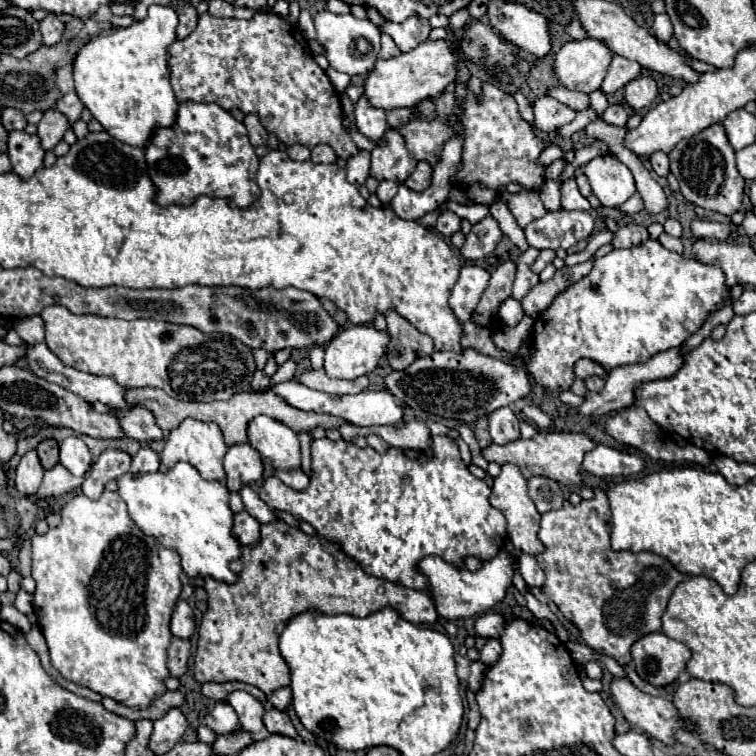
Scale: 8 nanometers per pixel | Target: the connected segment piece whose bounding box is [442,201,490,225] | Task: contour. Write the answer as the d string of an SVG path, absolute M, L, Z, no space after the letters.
M446 201L442 207L454 211L460 219L468 219L472 225L480 223L484 217L490 215L490 207L488 205L482 205L482 203L474 203L472 207L466 207L466 205L460 205L456 201Z

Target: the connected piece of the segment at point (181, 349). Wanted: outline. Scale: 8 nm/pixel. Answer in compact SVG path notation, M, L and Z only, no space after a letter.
M50 305L40 313L46 331L46 345L48 349L60 357L60 361L68 367L76 367L78 371L114 377L122 387L158 387L166 391L170 397L180 401L216 401L216 399L230 399L234 393L246 391L250 385L250 373L254 373L254 357L252 349L242 345L242 341L212 333L212 337L204 335L202 331L188 327L188 325L174 325L166 321L154 319L108 319L98 315L74 315L62 305Z

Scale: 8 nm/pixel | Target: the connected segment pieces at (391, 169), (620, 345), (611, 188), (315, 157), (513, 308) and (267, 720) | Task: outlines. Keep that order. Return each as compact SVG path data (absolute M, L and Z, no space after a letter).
M388 129L384 133L386 147L374 147L372 151L372 167L370 175L378 181L392 179L398 183L404 183L406 177L414 171L416 161L410 157L404 139L398 131Z
M648 239L630 249L612 249L608 255L594 261L590 275L556 295L552 305L534 319L530 333L532 355L526 361L526 371L544 391L558 397L560 389L572 387L576 379L574 365L580 359L592 359L606 371L622 365L646 363L660 351L680 347L712 313L728 303L730 289L726 285L726 275L716 265L706 265L698 259L688 259L680 253L668 251L658 239Z
M614 155L592 159L586 165L584 173L590 179L592 193L600 199L604 207L620 205L636 193L636 185L630 169Z
M318 145L312 149L312 163L336 163L336 153L328 145Z
M508 297L504 303L500 303L500 307L496 311L500 325L508 325L508 327L514 327L522 319L522 315L524 315L524 309L514 297Z
M270 707L264 713L264 727L270 733L278 733L278 735L286 735L286 737L296 737L296 729L294 729L290 717L284 711L278 711L276 707Z

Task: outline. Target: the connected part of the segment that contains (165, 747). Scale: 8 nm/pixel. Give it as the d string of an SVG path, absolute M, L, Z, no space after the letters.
M170 709L164 717L154 721L154 733L150 737L150 749L156 755L164 755L166 751L170 751L180 741L186 727L188 727L188 723L186 723L186 717L182 715L182 711Z

